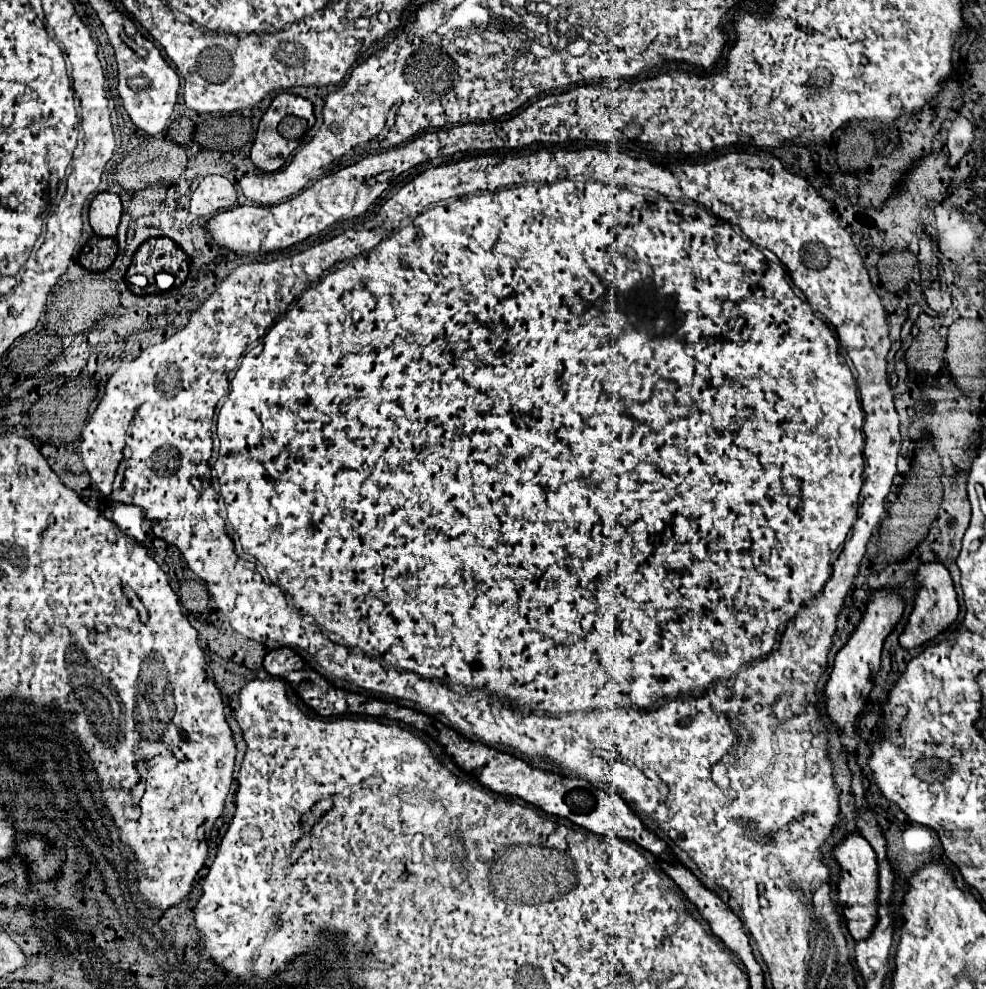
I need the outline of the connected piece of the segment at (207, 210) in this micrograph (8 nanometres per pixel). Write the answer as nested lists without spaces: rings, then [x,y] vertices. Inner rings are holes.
[[[221,175],[205,177],[191,195],[189,215],[193,215],[195,219],[211,217],[221,209],[234,207],[236,199],[236,188],[229,179]]]

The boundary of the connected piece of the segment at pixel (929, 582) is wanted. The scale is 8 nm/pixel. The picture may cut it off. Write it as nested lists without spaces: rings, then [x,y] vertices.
[[[923,563],[919,567],[917,579],[921,581],[921,589],[915,597],[915,607],[909,615],[909,623],[899,637],[899,643],[903,649],[913,649],[931,641],[933,637],[943,633],[949,625],[953,625],[959,615],[959,603],[957,603],[957,593],[955,593],[951,575],[941,563]]]

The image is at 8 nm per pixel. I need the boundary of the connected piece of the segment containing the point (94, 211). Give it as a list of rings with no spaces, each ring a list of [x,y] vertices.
[[[103,191],[91,201],[89,223],[97,235],[115,237],[121,221],[121,213],[123,213],[123,205],[119,195],[111,191]]]

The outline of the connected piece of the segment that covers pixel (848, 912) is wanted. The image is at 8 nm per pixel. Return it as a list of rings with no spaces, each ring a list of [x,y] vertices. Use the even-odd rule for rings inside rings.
[[[847,835],[841,845],[835,847],[835,859],[839,861],[843,873],[839,881],[839,903],[843,903],[843,913],[847,919],[849,933],[855,941],[867,939],[877,925],[879,889],[877,889],[877,855],[873,847],[861,835]]]

